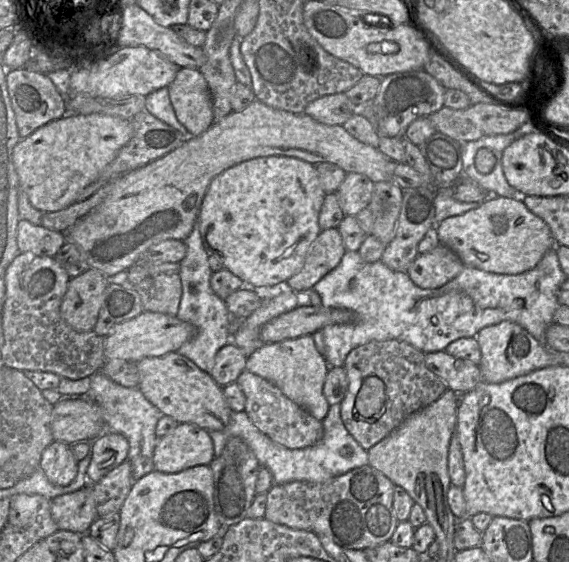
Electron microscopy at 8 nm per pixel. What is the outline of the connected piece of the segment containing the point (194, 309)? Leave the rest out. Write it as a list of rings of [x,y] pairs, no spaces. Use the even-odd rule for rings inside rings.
[[[198,219],[184,243],[186,255],[179,263],[178,271],[182,284],[182,297],[176,316],[181,321],[192,324],[196,328],[196,335],[185,342],[176,352],[190,359],[202,371],[210,374],[217,352],[231,341],[232,316],[225,301],[218,297],[211,288],[210,278],[213,272],[208,263],[208,253],[202,243]]]

